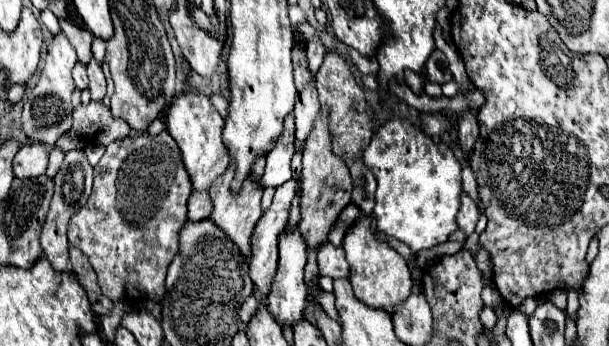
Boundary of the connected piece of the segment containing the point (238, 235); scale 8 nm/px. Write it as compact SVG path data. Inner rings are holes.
M234 164L228 166L228 170L218 176L218 180L214 180L214 184L210 186L210 198L214 202L214 212L212 212L212 220L232 238L232 242L244 252L244 256L250 256L250 236L254 232L254 226L256 222L260 220L262 216L262 208L260 208L260 198L262 198L262 192L264 188L256 186L254 184L254 178L252 174L248 174L248 178L244 180L244 184L240 186L238 192L232 192L230 186L232 186L232 178L234 178Z

